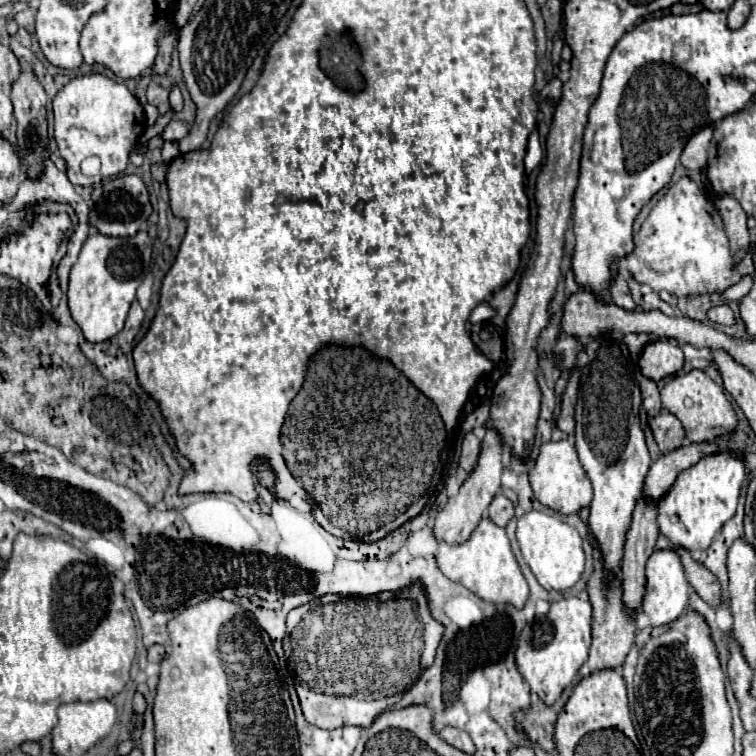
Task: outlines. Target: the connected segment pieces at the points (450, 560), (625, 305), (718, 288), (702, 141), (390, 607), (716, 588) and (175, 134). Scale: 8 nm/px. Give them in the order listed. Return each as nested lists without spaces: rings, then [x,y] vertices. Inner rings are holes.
[[[484,517],[476,527],[476,531],[470,535],[470,539],[460,545],[448,545],[444,541],[438,541],[436,563],[438,569],[448,579],[462,583],[484,601],[512,603],[514,607],[524,607],[528,599],[528,583],[514,559],[514,553],[510,549],[510,539],[504,527],[498,527],[488,517]]]
[[[618,275],[616,281],[612,283],[612,287],[610,287],[610,295],[612,295],[612,301],[614,301],[616,305],[620,305],[622,309],[628,309],[628,311],[640,311],[640,307],[632,301],[630,289],[628,289],[626,281],[622,279],[622,275]]]
[[[690,177],[678,179],[658,199],[634,235],[634,245],[634,251],[620,261],[620,269],[630,271],[638,283],[646,283],[654,291],[668,291],[676,297],[722,293],[742,277],[754,277],[752,251],[742,259],[734,257],[718,209]]]
[[[712,127],[702,129],[700,133],[696,133],[696,137],[692,137],[688,141],[688,145],[684,147],[682,157],[680,157],[680,163],[686,169],[704,169],[706,167],[710,139],[712,139]]]
[[[420,585],[406,589],[404,595],[406,597],[388,601],[378,601],[372,597],[348,597],[348,601],[342,597],[338,601],[336,595],[324,595],[314,603],[289,612],[283,650],[286,659],[290,658],[290,669],[296,675],[296,693],[308,723],[320,729],[338,729],[346,725],[368,727],[378,713],[396,705],[404,691],[414,685],[420,673],[432,665],[444,627],[430,617]]]
[[[676,549],[676,553],[680,557],[680,563],[682,563],[686,577],[690,581],[690,585],[694,587],[694,591],[708,605],[718,605],[720,603],[720,583],[716,581],[716,577],[712,577],[712,573],[704,565],[694,561],[686,549]]]
[[[172,119],[168,123],[168,127],[164,129],[162,133],[162,139],[170,139],[170,141],[180,141],[184,135],[190,133],[190,123],[186,121],[178,121],[178,119]]]

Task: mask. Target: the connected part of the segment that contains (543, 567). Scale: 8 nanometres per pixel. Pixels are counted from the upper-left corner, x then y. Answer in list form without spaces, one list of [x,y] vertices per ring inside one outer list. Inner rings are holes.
[[[528,511],[518,519],[516,537],[522,549],[526,565],[546,591],[562,591],[578,583],[584,573],[582,539],[574,527],[562,521],[560,515],[548,515],[542,511]]]

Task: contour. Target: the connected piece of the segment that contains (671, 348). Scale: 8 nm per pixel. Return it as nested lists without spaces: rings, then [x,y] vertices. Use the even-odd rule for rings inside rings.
[[[668,340],[651,341],[643,349],[638,365],[642,375],[660,381],[676,375],[684,367],[684,353]]]

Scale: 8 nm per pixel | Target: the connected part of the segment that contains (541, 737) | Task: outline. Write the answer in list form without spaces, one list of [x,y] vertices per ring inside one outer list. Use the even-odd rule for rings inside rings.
[[[568,686],[554,705],[544,705],[542,701],[538,701],[528,711],[516,713],[516,721],[528,731],[528,737],[546,751],[554,749],[554,725],[556,725],[558,713],[562,711],[571,693],[572,686]]]

